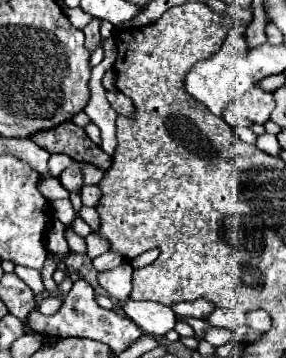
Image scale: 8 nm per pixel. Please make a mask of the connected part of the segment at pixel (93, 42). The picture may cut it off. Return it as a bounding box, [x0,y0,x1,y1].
[84,19,102,53]

